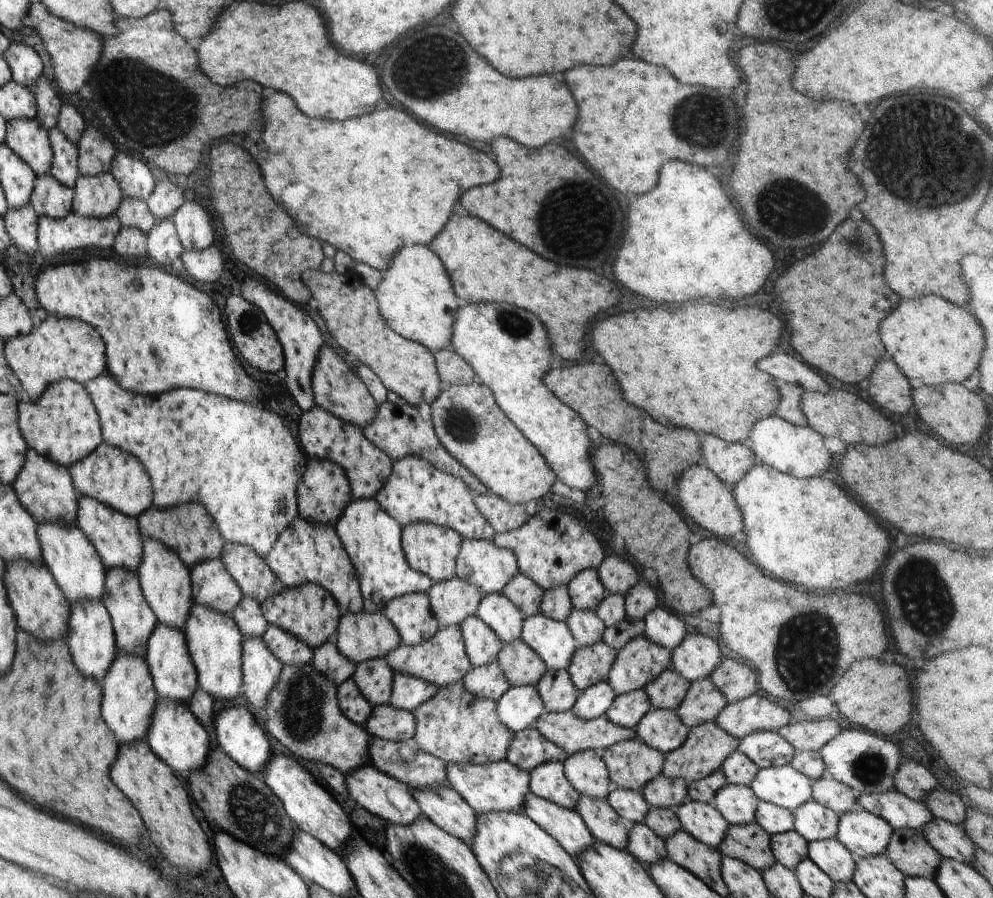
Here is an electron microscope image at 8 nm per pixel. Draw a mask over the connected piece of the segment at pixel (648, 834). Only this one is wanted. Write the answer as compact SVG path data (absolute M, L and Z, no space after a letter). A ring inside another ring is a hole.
M645 822L629 825L629 842L626 850L646 866L652 866L668 858L665 840L658 838Z

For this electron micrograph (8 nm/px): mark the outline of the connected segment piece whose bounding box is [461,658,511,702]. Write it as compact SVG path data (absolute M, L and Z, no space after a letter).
M497 658L484 666L471 668L461 681L464 690L474 694L476 698L488 698L494 702L511 687L508 680L504 678L504 672L498 666Z

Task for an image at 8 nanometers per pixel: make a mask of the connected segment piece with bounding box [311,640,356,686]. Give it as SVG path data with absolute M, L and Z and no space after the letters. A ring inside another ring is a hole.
M334 640L326 641L313 650L311 660L314 668L324 674L337 686L349 678L353 678L356 665L346 658L335 644Z

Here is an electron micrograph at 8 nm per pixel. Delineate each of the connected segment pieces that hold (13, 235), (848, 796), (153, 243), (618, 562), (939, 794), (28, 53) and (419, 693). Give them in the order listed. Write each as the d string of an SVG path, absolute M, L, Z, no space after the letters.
M29 202L17 209L10 207L5 212L5 229L10 235L11 242L27 253L34 253L37 250L39 217Z
M825 775L812 783L812 799L838 816L854 810L857 807L857 797L856 790L831 776Z
M171 217L156 220L147 232L147 256L160 266L166 266L180 257L183 249Z
M615 553L604 558L596 569L600 577L600 584L604 586L608 594L625 596L632 586L639 583L637 570L630 562L618 558Z
M938 784L926 795L924 803L931 810L934 818L963 826L967 807L956 793Z
M12 43L3 57L11 67L11 74L17 83L34 88L37 78L42 75L43 63L32 47L22 43Z
M395 674L389 703L396 710L407 710L413 713L420 704L434 698L438 689L434 684L424 682L420 678L408 674Z

